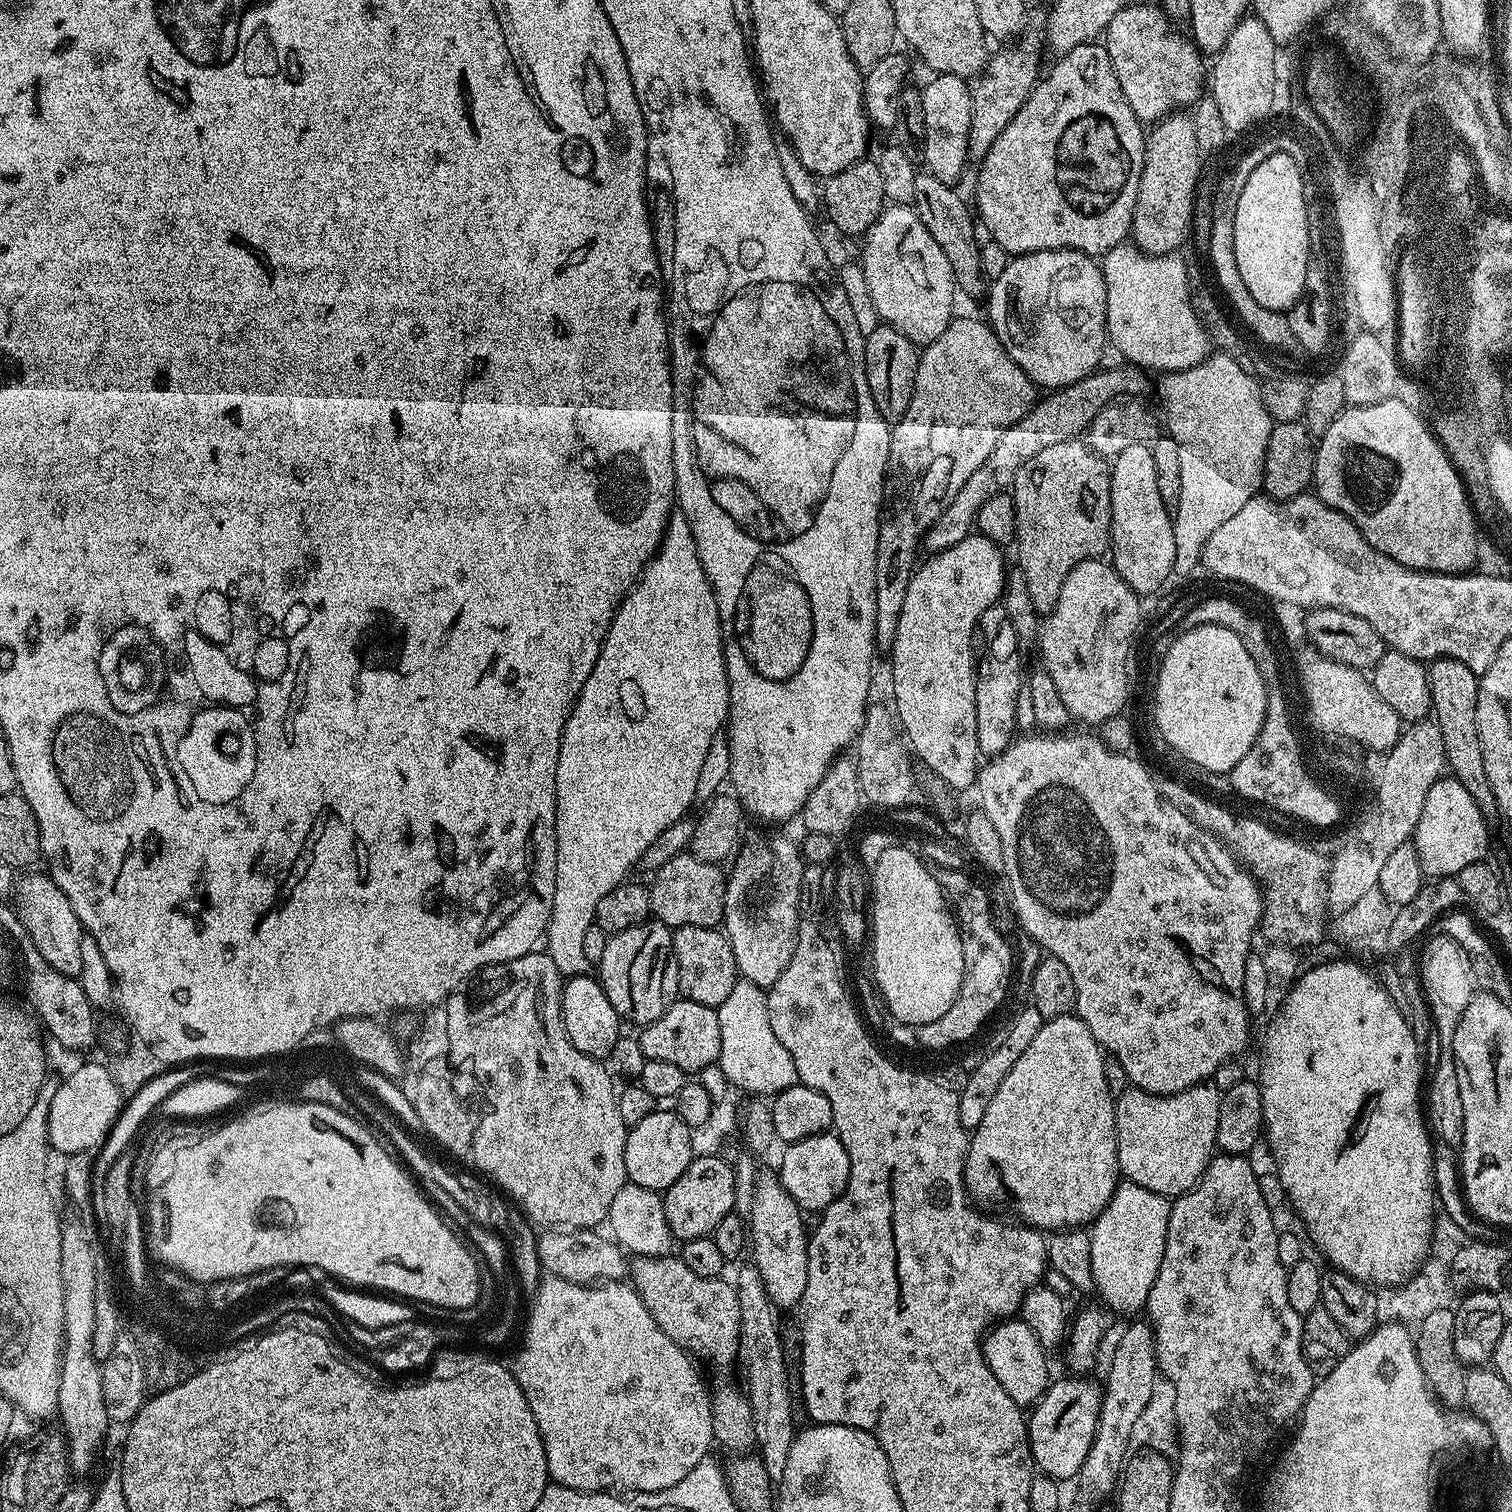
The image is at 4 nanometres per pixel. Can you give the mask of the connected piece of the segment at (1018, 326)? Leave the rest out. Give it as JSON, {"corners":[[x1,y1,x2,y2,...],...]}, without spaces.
{"corners":[[1059,248,1017,255,1009,259,1000,277,991,281,986,292,987,300,987,323,991,324,1006,354,1010,354,1014,363,1041,389,1055,390,1076,384,1101,367,1100,359,1108,340,1106,282,1103,267,1085,252]]}

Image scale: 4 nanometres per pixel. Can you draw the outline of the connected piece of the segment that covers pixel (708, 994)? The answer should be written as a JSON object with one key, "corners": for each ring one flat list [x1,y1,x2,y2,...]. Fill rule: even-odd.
{"corners":[[682,926,672,933,674,958,678,962,680,996,717,1009,726,1001,738,979,734,950,723,931,702,926]]}

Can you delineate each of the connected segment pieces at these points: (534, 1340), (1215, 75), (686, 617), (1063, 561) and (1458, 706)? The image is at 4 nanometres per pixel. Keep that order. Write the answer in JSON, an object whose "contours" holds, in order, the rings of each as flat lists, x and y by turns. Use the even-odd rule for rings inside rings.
{"contours":[[[548,1276,541,1279,539,1287,536,1288,534,1295,531,1297,532,1309,528,1312,528,1325,524,1328,524,1345,516,1352,516,1361,511,1361,510,1367,514,1378,518,1382,518,1386,522,1386,522,1394,526,1394,526,1402,530,1402,530,1414,534,1414,534,1422,538,1422,538,1430,542,1438,542,1446,546,1450,546,1466,548,1474,553,1484,561,1484,570,1490,578,1490,579,1492,607,1492,609,1494,635,1494,637,1492,657,1492,658,1490,666,1490,670,1486,678,1486,678,1482,682,1482,682,1478,686,1478,686,1474,690,1474,690,1470,694,1470,694,1466,698,1466,698,1462,702,1462,709,1455,708,1447,713,1447,714,1437,712,1434,712,1397,709,1389,706,1387,706,1380,700,1377,700,1372,695,1368,693,1357,684,1349,679,1348,676,1343,666,1335,658,1326,658,1322,654,1322,654,1318,650,1314,650,1310,646,1310,646,1306,642,1302,642,1298,636,1293,635,1288,624,1282,601,1282,598,1284,575,1284,569,1280,563,1280,557,1276]],[[1245,18,1232,31,1230,38,1219,52,1215,53,1216,65,1210,68,1210,98,1218,102,1222,122,1226,122,1229,133,1253,129,1253,120,1264,116,1271,105,1277,103,1275,84,1278,75,1276,68,1278,45,1270,38,1270,30,1255,18]],[[682,514,669,519,664,532,664,539,659,552,644,570,644,575,636,582,635,588,620,603,619,610,614,614,610,630,604,639,602,650,598,654,598,662,594,662,594,670,590,670,590,678,586,678,586,686,578,694,572,713,564,727,558,750,558,770,556,771,556,885,554,886,554,906,552,918,548,922,546,955,554,962,557,973,561,977,587,976,590,972,590,961,582,954,582,942,586,930,590,930,596,918,596,907,610,890,629,879,628,871,635,869,640,863,642,854,658,834,662,834,674,822,685,819,689,815,688,807,693,807,698,776,711,743,721,735,728,719,728,675,726,674,726,658,724,657,724,639,718,618,718,602,714,598,714,590,706,578,706,570,702,570,702,562,698,558,698,546,694,542,692,524]],[[1077,438,1058,442,1058,446,1046,446,1012,480,1010,495,1016,511,1016,543,1014,551,1020,559,1018,568,1025,575,1026,587,1034,610,1047,614,1054,610,1058,594,1074,566,1083,560,1103,557,1112,547,1112,507,1110,506,1110,464,1088,447,1083,439]],[[1443,656,1441,660,1431,661,1427,665,1428,681,1430,682,1430,698,1432,699,1431,715,1442,730,1442,742,1444,753,1448,759,1447,771,1466,790,1470,790,1470,798,1478,806,1478,810,1486,818,1497,815,1494,790,1490,790,1490,778,1486,778,1486,762,1482,762,1482,742,1478,738,1478,722,1476,711,1478,710,1478,686,1480,681,1470,670,1470,666,1462,666,1454,658]]]}

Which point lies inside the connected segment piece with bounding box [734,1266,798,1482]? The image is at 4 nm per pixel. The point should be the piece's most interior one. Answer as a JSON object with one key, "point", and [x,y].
{"point":[767,1390]}

